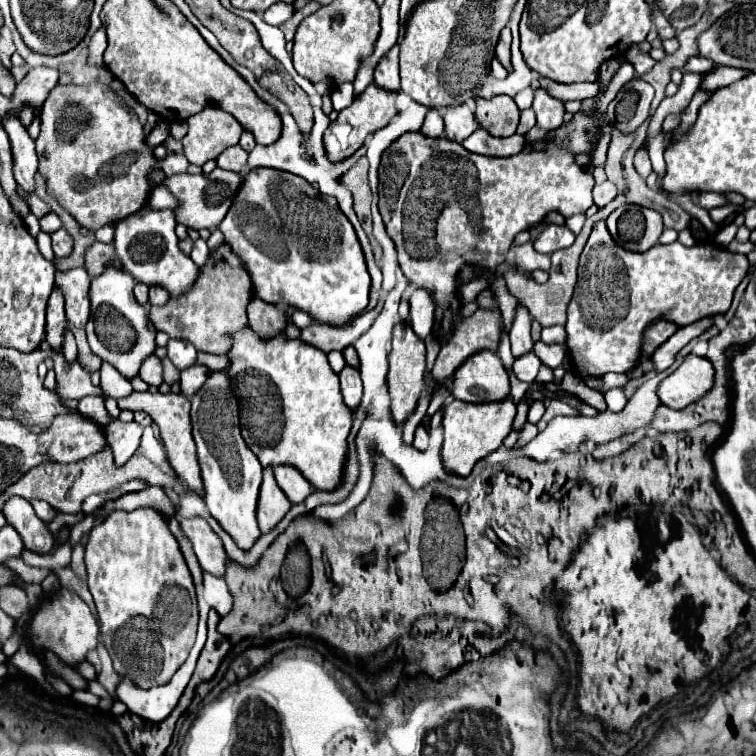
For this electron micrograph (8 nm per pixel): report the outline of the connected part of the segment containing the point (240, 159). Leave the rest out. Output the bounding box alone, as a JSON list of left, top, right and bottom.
[216,145,248,173]

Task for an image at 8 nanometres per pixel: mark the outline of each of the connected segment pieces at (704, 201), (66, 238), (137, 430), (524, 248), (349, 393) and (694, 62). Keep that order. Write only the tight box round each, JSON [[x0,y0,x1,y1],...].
[[696,193,726,209],[52,227,72,257],[104,421,144,465],[512,243,550,271],[340,365,362,411],[682,57,714,75]]

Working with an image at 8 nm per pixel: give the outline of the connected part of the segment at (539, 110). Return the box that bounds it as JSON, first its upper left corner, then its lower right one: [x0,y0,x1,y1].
[532,89,564,131]

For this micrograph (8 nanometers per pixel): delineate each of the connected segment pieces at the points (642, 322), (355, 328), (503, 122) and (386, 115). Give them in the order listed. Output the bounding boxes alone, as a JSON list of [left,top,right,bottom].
[[566,221,750,377],[300,299,384,353],[476,95,518,137],[324,85,398,161]]

